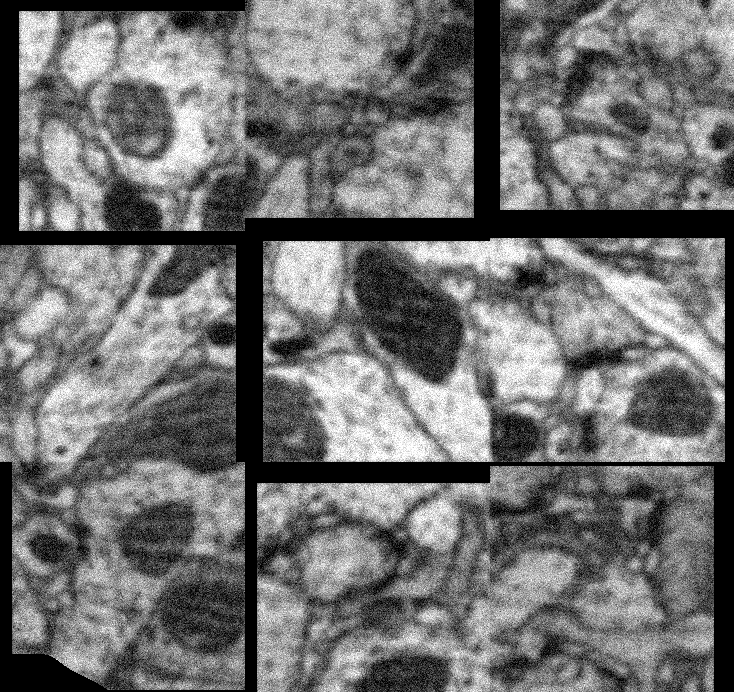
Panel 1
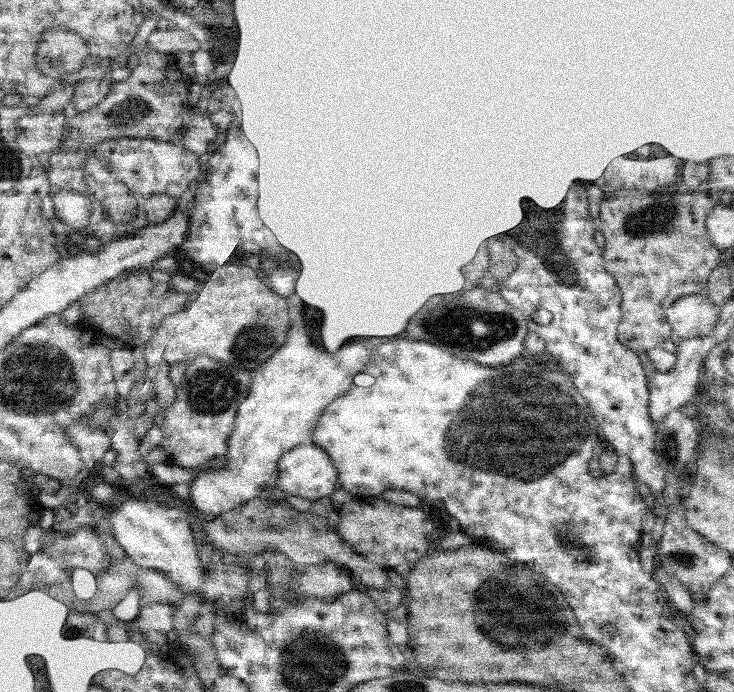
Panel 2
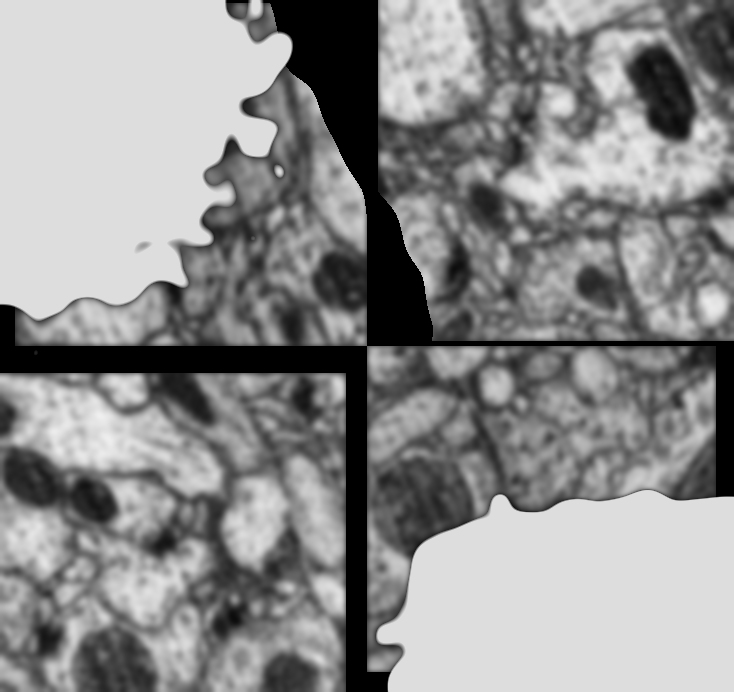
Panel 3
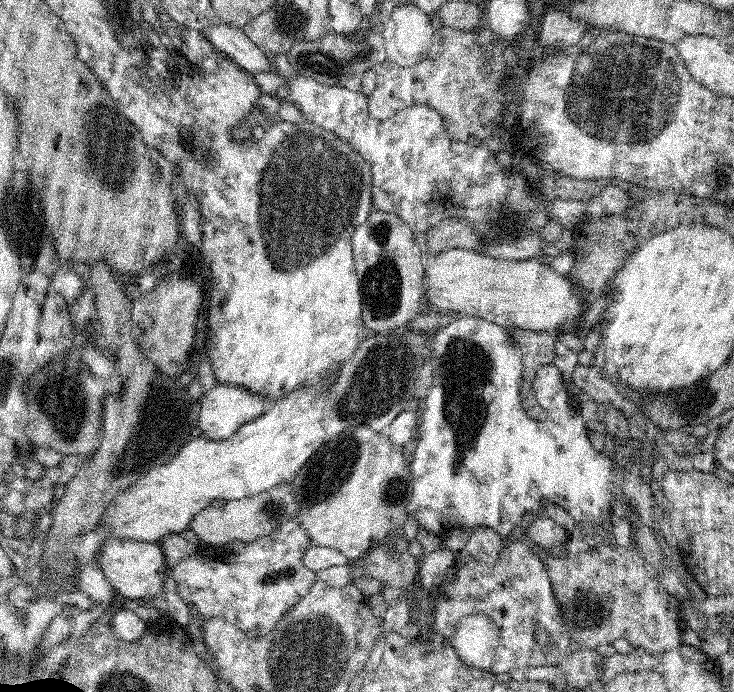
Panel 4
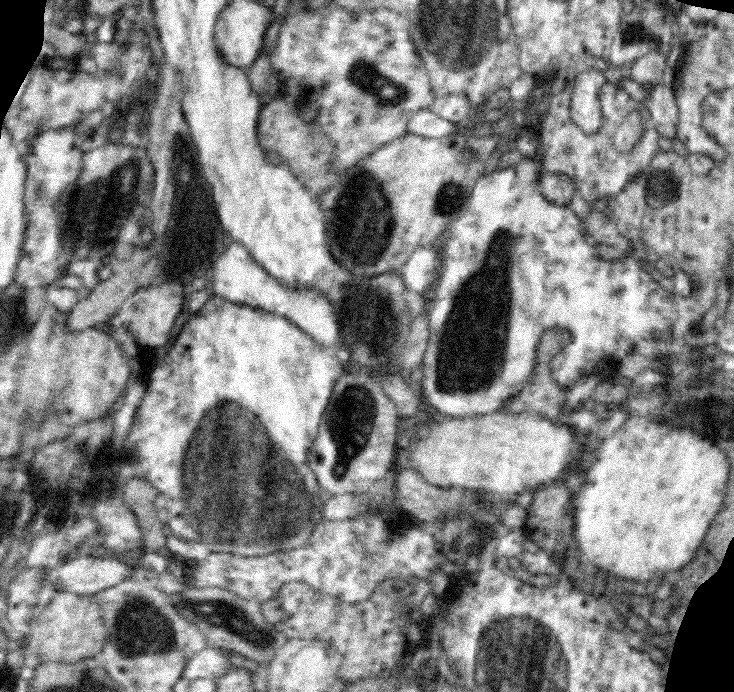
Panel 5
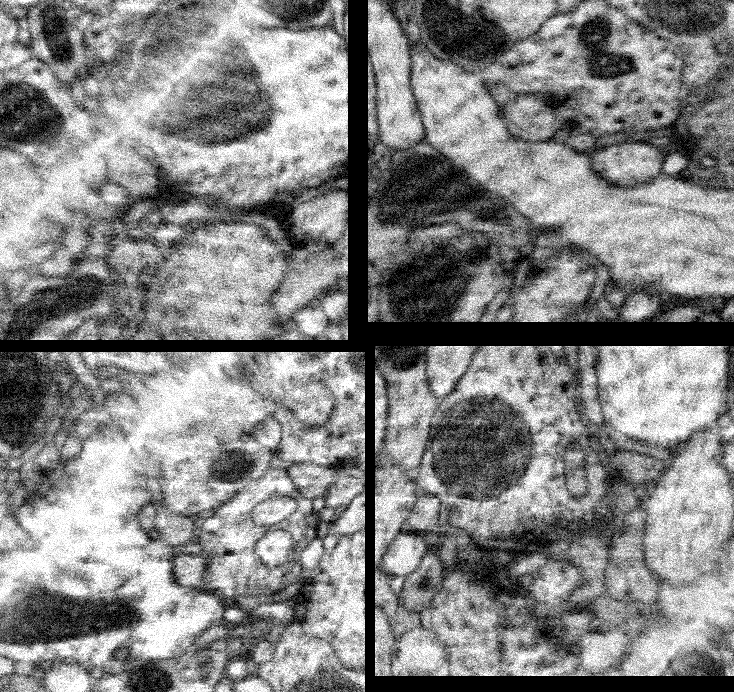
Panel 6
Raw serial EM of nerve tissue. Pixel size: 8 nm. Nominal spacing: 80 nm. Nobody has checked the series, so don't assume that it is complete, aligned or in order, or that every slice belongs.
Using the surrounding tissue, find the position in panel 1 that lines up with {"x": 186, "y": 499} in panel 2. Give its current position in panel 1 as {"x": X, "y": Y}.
{"x": 515, "y": 539}

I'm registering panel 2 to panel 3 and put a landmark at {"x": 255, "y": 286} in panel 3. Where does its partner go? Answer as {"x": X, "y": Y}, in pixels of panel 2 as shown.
{"x": 348, "y": 587}

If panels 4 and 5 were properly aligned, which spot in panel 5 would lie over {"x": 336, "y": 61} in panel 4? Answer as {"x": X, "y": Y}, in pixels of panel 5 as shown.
{"x": 223, "y": 621}

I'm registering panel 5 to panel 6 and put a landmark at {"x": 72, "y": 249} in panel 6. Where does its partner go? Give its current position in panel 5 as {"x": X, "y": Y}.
{"x": 37, "y": 528}

